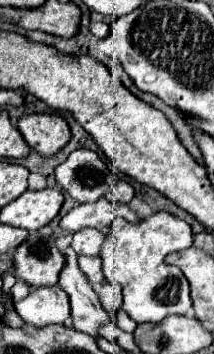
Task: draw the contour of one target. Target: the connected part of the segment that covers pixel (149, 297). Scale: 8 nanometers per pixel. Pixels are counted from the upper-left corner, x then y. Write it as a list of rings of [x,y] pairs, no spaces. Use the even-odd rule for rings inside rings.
[[[159,211],[139,223],[115,219],[110,230],[111,237],[115,241],[113,241],[113,245],[103,247],[103,273],[107,275],[107,281],[113,281],[115,285],[119,285],[121,295],[123,295],[123,311],[127,311],[129,317],[137,323],[159,323],[169,315],[185,315],[191,309],[189,283],[179,267],[171,267],[165,263],[165,257],[173,251],[181,251],[181,249],[187,249],[193,245],[193,235],[191,235],[189,223],[177,219],[175,215],[171,215],[167,211]]]

